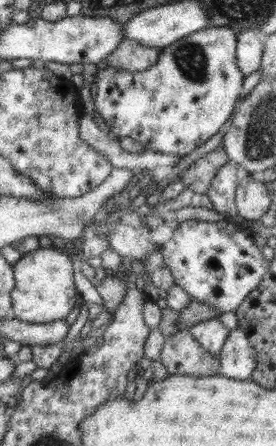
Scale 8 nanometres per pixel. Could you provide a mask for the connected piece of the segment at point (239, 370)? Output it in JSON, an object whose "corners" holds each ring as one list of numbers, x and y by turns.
{"corners":[[236,328,229,332,219,355,219,371,224,377,250,380,256,367,256,352,247,333]]}

